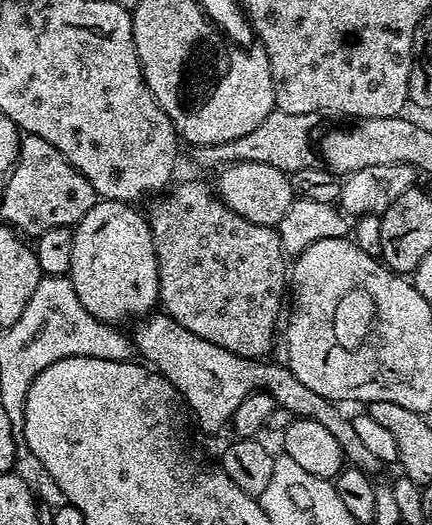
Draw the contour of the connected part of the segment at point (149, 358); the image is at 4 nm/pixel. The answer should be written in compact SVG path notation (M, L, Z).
M167 314L157 315L146 315L138 323L142 324L131 332L136 355L148 367L160 372L167 382L171 382L184 407L193 411L203 431L217 432L224 424L226 427L232 421L235 410L239 410L239 402L243 402L243 398L253 392L266 392L278 408L287 410L294 418L314 420L331 430L335 442L339 442L346 461L352 467L370 474L382 471L379 458L370 454L365 443L357 436L352 419L348 415L345 417L336 403L315 394L310 387L306 387L306 383L299 382L284 363L268 364L270 361L265 358L240 356L223 346L207 342L207 338L199 338L199 334L187 330Z

